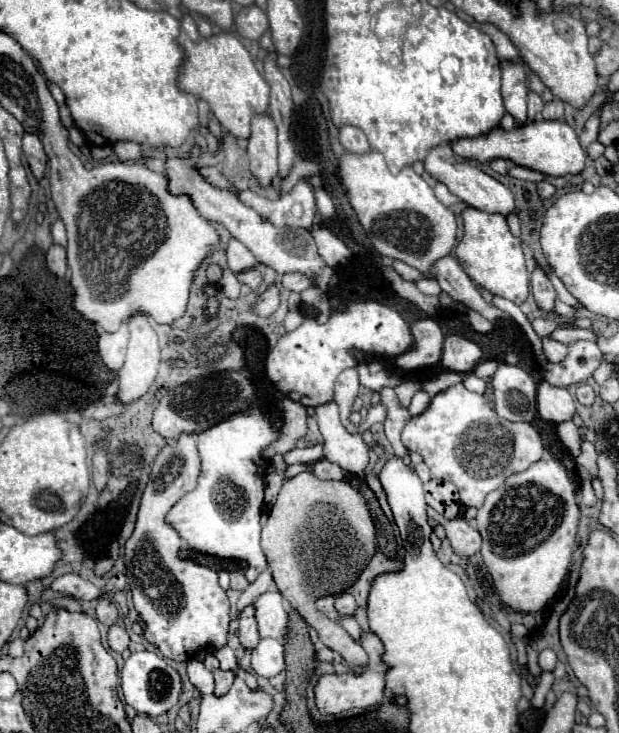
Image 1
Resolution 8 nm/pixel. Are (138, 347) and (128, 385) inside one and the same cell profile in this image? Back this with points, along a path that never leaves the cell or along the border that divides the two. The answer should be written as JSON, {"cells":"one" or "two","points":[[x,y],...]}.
{"cells":"one","points":[[138,366]]}

